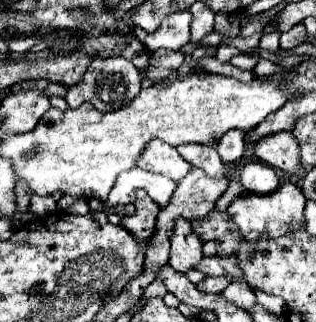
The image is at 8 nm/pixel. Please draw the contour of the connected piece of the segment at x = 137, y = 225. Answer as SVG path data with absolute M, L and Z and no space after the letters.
M145 190L135 192L135 214L133 216L123 216L121 226L133 234L135 240L147 240L151 238L155 230L155 220L159 214L159 206L147 196Z

